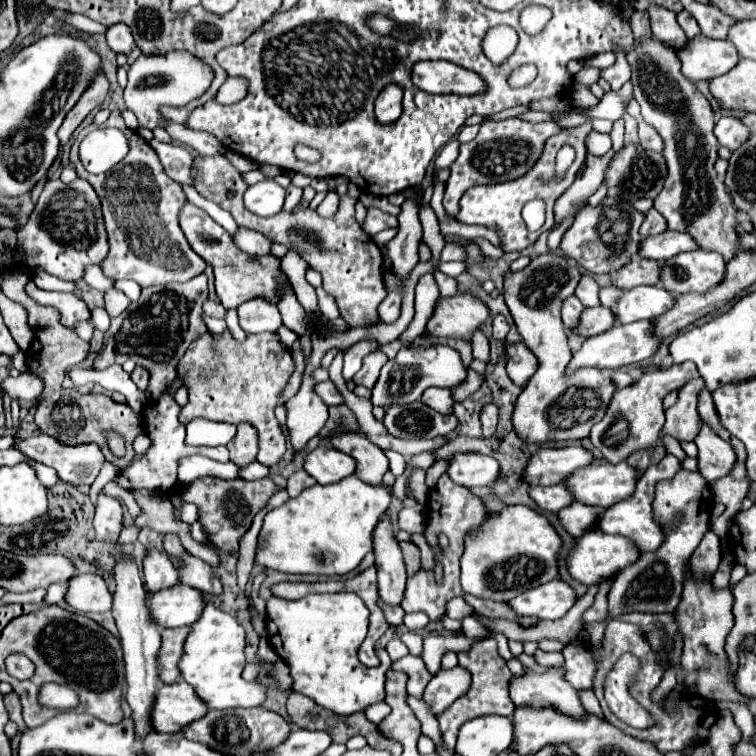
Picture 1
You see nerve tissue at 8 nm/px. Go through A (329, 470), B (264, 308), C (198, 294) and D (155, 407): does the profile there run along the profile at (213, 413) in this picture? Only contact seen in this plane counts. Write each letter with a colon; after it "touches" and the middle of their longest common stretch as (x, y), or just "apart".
A: apart
B: touches (262, 332)
C: touches (186, 351)
D: touches (179, 419)

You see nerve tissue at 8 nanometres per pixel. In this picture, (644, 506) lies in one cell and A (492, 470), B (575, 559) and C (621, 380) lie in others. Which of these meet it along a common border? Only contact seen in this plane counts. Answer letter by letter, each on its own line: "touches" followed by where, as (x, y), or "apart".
A: apart
B: touches (622, 535)
C: apart

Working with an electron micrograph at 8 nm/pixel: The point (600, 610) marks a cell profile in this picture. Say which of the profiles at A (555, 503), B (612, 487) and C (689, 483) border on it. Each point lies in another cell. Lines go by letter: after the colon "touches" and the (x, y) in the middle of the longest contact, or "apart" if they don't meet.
A: apart
B: apart
C: touches (606, 599)

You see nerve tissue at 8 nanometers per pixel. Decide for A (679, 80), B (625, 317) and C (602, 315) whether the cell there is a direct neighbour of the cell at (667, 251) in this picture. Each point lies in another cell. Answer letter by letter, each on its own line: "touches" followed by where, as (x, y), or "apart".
A: touches (687, 234)
B: apart
C: apart

